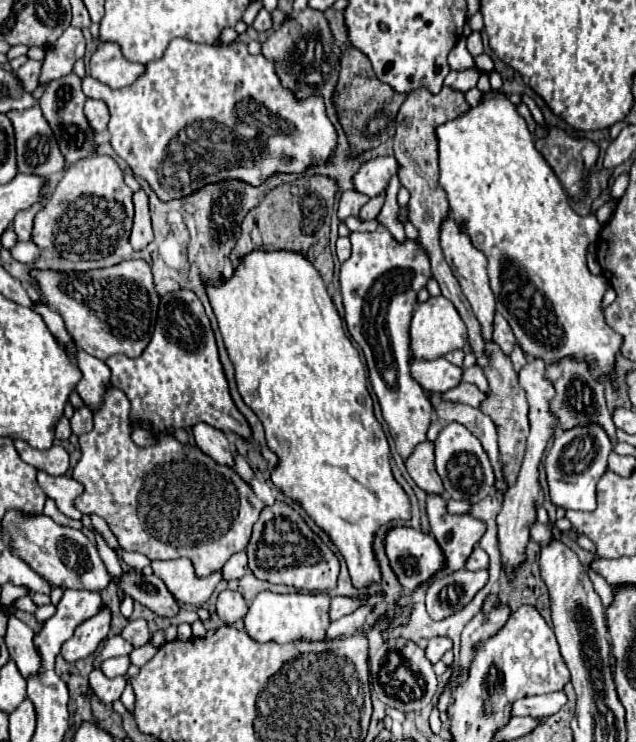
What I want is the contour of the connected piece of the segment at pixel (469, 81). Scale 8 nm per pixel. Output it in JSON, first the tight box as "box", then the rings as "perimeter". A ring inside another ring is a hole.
{"box":[445,68,479,92],"perimeter":[[[467,68],[467,70],[451,70],[449,76],[445,78],[445,84],[459,90],[459,92],[467,92],[469,88],[473,88],[477,84],[479,78],[479,70],[477,68]]]}

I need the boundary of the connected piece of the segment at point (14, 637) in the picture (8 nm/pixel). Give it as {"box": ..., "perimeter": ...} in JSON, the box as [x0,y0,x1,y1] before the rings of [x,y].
{"box":[5,616,41,678],"perimeter":[[[11,616],[5,642],[9,648],[9,656],[17,664],[23,678],[35,676],[41,670],[41,654],[33,640],[35,640],[35,632],[29,626],[25,626],[21,620]]]}

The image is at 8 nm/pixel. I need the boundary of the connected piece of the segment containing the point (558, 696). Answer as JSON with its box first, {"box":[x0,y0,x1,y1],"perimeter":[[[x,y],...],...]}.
{"box":[511,692,567,718],"perimeter":[[[549,692],[549,694],[539,694],[539,696],[525,696],[513,702],[511,714],[513,716],[531,716],[531,718],[541,718],[555,714],[563,708],[567,702],[567,696],[563,692]]]}

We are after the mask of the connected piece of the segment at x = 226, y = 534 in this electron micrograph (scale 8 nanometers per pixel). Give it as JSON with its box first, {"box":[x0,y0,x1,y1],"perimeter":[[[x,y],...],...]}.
{"box":[73,388,263,578],"perimeter":[[[109,388],[103,398],[103,408],[95,412],[93,430],[79,436],[81,460],[73,468],[73,478],[85,486],[85,492],[75,500],[75,506],[83,514],[101,516],[117,536],[121,548],[129,552],[141,552],[149,560],[173,560],[185,556],[191,560],[197,578],[205,578],[215,570],[221,570],[235,552],[245,550],[263,502],[233,468],[213,462],[191,444],[185,446],[171,436],[163,436],[159,444],[139,448],[131,440],[129,410],[131,404],[125,392]]]}

